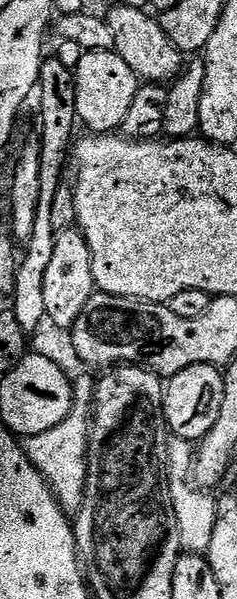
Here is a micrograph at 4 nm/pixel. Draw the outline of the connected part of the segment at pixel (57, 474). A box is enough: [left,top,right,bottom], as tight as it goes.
[24,377,95,514]

